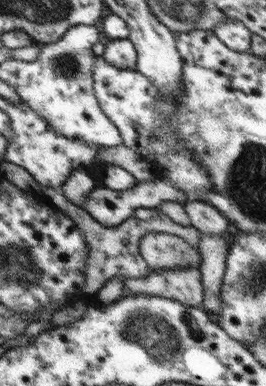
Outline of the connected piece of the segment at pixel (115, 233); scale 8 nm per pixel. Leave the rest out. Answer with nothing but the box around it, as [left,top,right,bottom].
[43,185,200,297]

